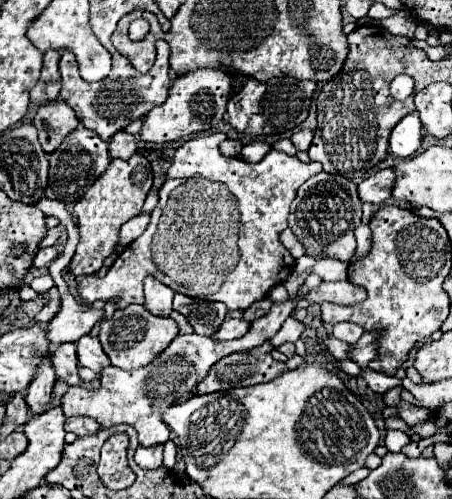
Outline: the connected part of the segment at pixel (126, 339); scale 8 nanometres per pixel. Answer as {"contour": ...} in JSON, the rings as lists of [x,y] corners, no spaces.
{"contour":[[[128,305],[126,309],[118,309],[112,319],[104,319],[100,325],[100,343],[110,363],[132,371],[150,365],[178,335],[178,325],[170,317],[152,317],[142,305]]]}

